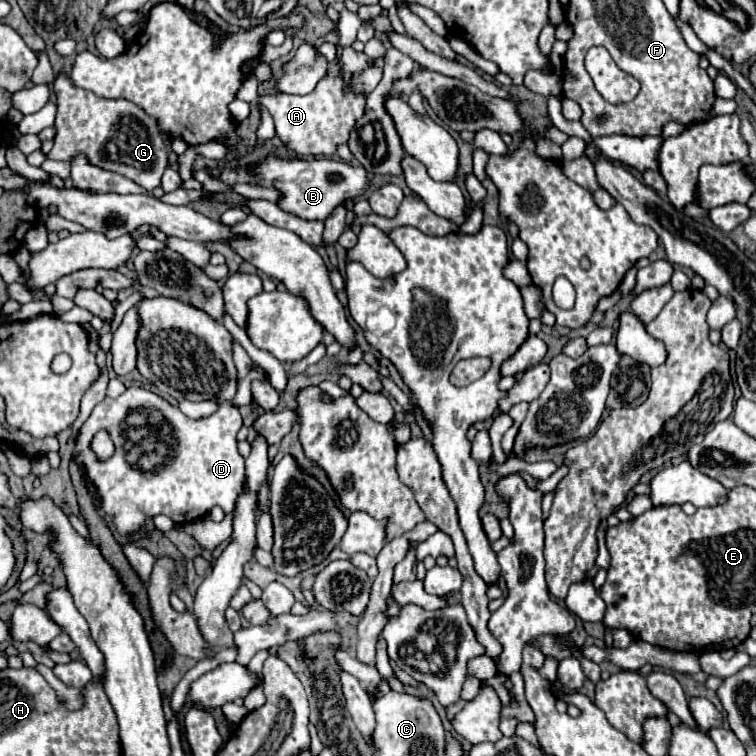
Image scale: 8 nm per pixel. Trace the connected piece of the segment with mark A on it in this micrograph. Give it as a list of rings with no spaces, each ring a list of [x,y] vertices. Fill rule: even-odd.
[[[337,58],[329,62],[327,74],[321,78],[321,82],[315,86],[315,90],[307,96],[293,96],[293,94],[271,94],[263,96],[261,104],[269,110],[275,122],[275,132],[285,144],[287,150],[295,152],[297,156],[323,156],[329,158],[337,152],[339,144],[347,144],[349,134],[357,120],[365,112],[365,94],[355,92],[353,86],[343,86],[343,72],[337,64]]]

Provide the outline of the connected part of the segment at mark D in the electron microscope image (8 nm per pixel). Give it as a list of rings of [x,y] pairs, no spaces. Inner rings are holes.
[[[129,386],[119,398],[105,398],[93,408],[91,416],[81,426],[73,458],[85,466],[87,478],[95,484],[97,494],[101,496],[101,510],[113,518],[119,534],[135,534],[143,530],[145,522],[155,518],[157,514],[165,514],[179,524],[189,524],[197,518],[203,518],[213,506],[221,506],[225,514],[233,510],[235,498],[245,478],[243,456],[237,450],[235,438],[241,426],[241,414],[229,402],[219,402],[219,410],[207,418],[191,420],[161,396],[141,386]],[[143,406],[155,406],[171,422],[177,438],[175,456],[169,464],[156,472],[135,470],[135,466],[125,460],[127,450],[125,438],[121,436],[121,422],[131,410]],[[99,430],[107,430],[115,444],[115,454],[107,460],[95,458],[95,452],[91,450],[91,438]]]

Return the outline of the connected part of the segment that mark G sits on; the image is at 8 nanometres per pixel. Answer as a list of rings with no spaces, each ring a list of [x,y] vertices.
[[[63,74],[55,80],[53,90],[57,94],[57,118],[55,118],[55,146],[47,154],[49,160],[71,162],[77,156],[85,156],[93,166],[123,174],[135,184],[153,192],[161,186],[161,176],[167,168],[169,142],[161,138],[157,122],[147,116],[139,106],[127,100],[103,100],[89,90],[71,84]]]

